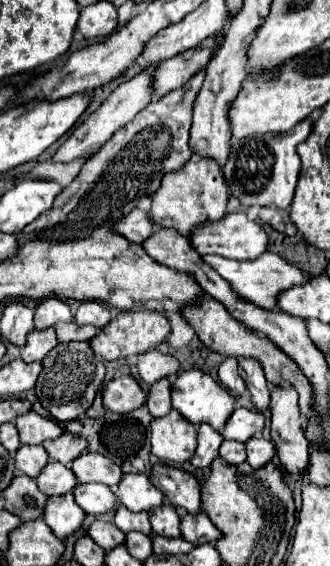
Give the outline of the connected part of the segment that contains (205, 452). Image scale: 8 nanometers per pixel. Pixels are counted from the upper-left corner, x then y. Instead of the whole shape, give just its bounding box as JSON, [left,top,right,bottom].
[191,423,223,469]

